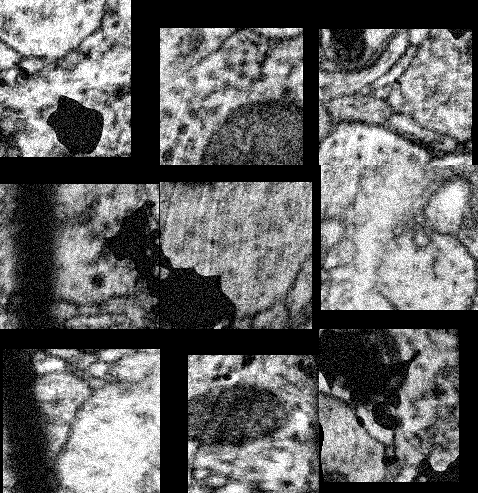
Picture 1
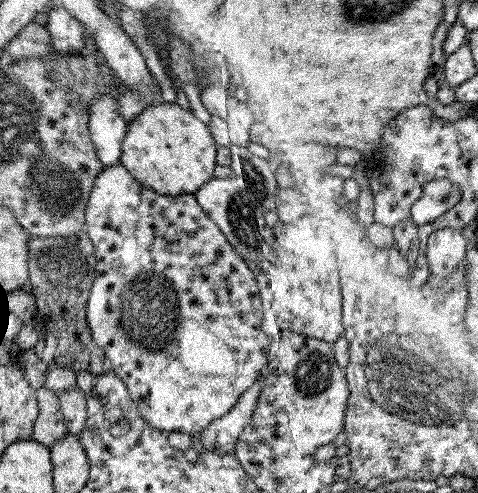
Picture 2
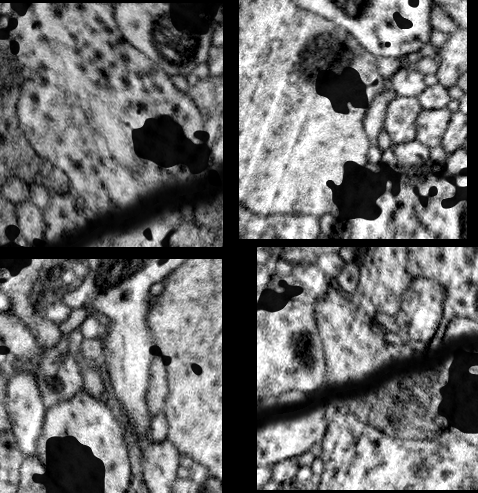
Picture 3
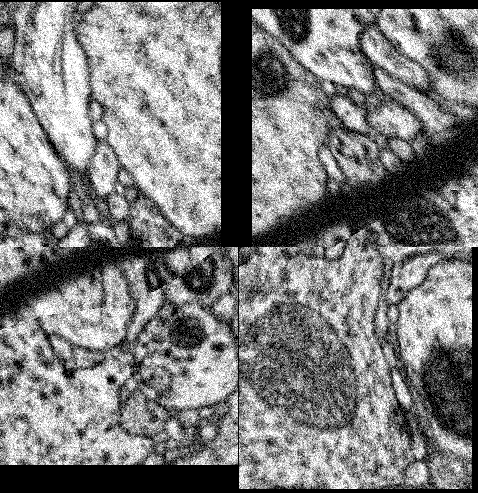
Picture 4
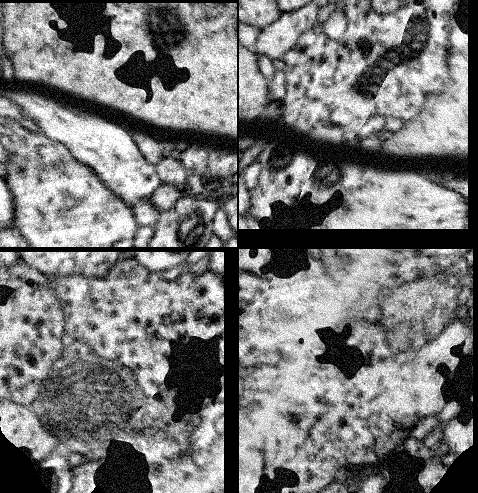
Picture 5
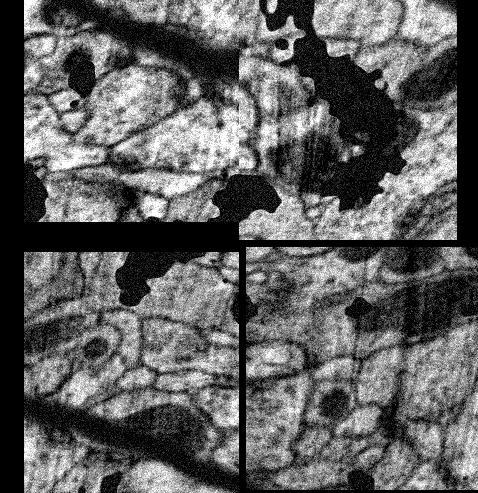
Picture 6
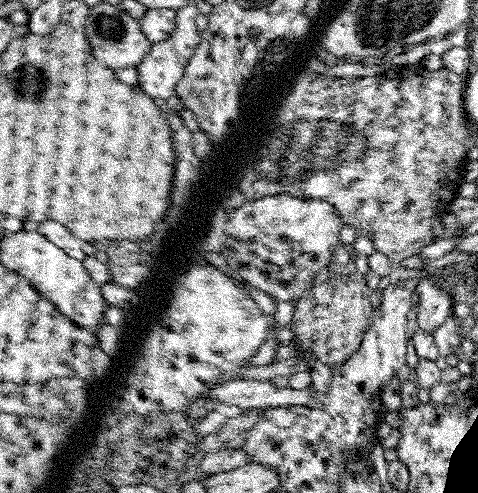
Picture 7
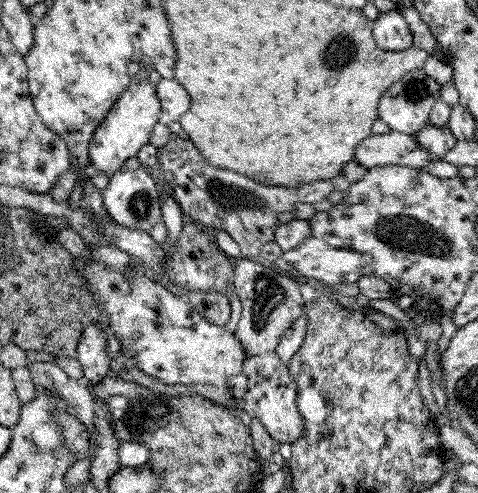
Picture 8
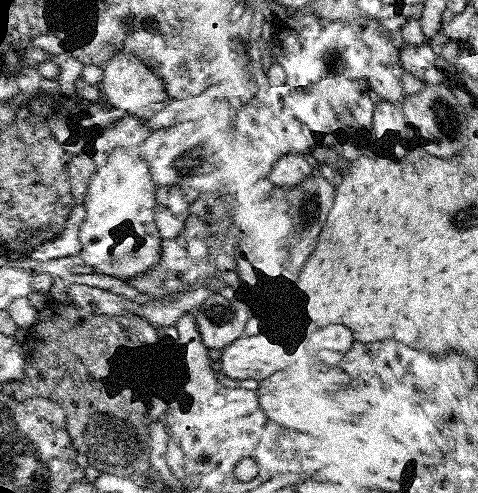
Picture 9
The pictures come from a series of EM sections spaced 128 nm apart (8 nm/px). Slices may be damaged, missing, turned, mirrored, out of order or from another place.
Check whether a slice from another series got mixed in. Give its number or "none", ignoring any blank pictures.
6

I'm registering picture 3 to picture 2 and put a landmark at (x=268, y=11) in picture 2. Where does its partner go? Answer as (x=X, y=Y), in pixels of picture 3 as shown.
(x=215, y=329)

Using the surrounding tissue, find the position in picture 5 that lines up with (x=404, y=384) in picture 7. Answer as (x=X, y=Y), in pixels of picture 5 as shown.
(x=436, y=427)

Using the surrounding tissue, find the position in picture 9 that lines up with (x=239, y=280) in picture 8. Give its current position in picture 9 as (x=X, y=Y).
(x=212, y=196)

